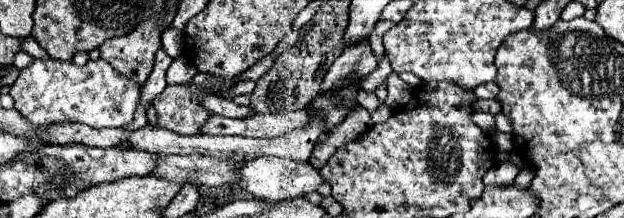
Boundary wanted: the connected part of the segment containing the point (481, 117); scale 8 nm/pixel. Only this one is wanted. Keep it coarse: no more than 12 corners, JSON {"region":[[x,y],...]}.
{"region":[[472,113],[472,121],[484,131],[496,131],[490,113]]}

